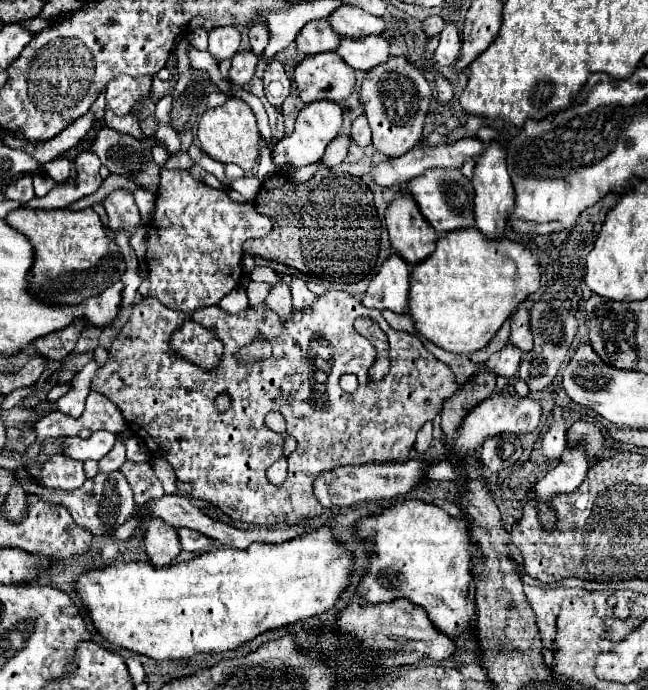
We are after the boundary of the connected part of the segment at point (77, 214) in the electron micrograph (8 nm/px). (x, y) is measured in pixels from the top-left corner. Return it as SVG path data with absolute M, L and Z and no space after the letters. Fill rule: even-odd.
M14 209L6 215L6 223L20 231L24 237L28 237L32 249L34 249L34 263L28 273L28 293L32 297L40 299L42 303L48 301L48 305L80 305L90 297L100 295L106 287L114 285L120 279L120 273L126 269L124 257L114 241L110 241L104 235L100 217L94 209L82 209L82 211L68 211L68 209Z

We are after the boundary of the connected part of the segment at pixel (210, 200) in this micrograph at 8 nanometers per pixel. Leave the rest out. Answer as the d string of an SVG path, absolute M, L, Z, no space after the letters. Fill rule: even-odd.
M164 169L156 193L156 213L148 223L146 265L150 269L150 297L166 307L178 307L178 311L186 315L194 313L198 307L218 305L218 301L240 283L244 241L264 237L270 231L272 221L268 221L266 215L260 215L252 203L238 203L226 191L196 181L188 169Z

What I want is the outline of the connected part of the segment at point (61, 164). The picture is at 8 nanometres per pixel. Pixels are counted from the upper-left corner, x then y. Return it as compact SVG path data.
M56 159L56 161L50 161L44 165L44 171L48 177L52 177L54 181L62 183L68 179L68 171L70 171L70 163L66 159Z

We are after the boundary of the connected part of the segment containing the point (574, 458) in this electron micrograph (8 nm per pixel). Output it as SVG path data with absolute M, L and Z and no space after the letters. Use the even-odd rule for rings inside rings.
M578 447L578 451L566 449L564 459L544 479L540 479L532 491L528 491L528 499L536 499L536 509L540 511L540 521L546 529L554 529L556 525L556 513L548 507L550 499L560 493L574 491L584 481L588 471L588 459L584 455L584 447Z

